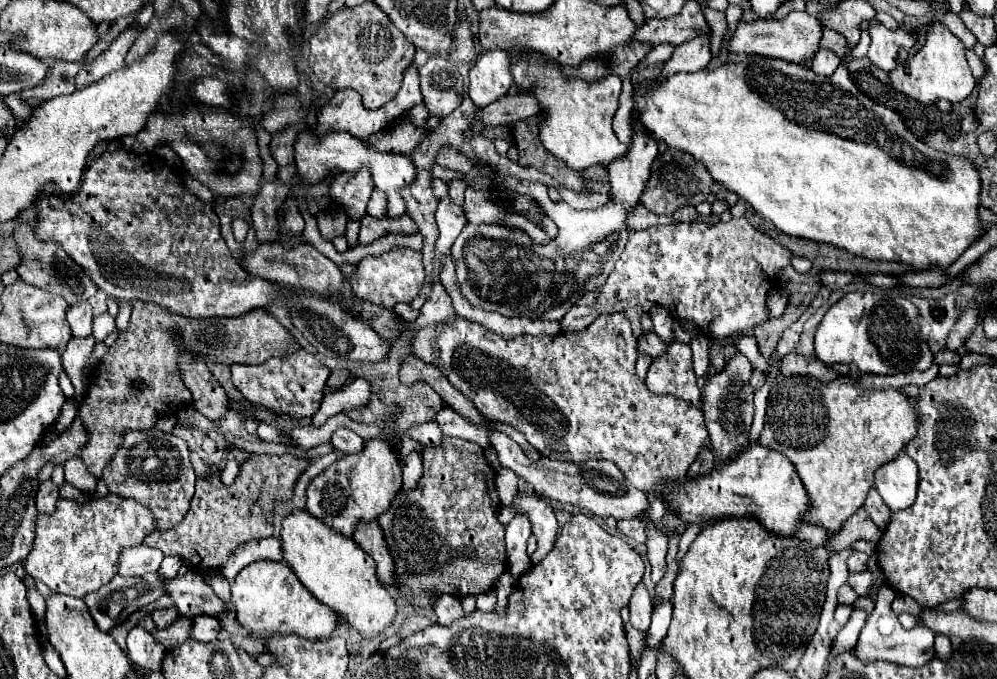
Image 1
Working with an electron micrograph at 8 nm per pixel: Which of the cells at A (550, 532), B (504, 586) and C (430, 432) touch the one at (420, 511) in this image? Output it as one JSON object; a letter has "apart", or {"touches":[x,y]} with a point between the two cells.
{"A":{"touches":[498,517]},"B":{"touches":[498,578]},"C":{"touches":[435,445]}}

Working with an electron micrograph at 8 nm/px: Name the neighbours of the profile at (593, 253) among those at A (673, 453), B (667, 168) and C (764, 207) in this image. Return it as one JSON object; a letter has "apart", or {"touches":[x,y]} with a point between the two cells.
{"A":{"touches":[526,317]},"B":{"touches":[648,179]},"C":{"touches":[646,132]}}

